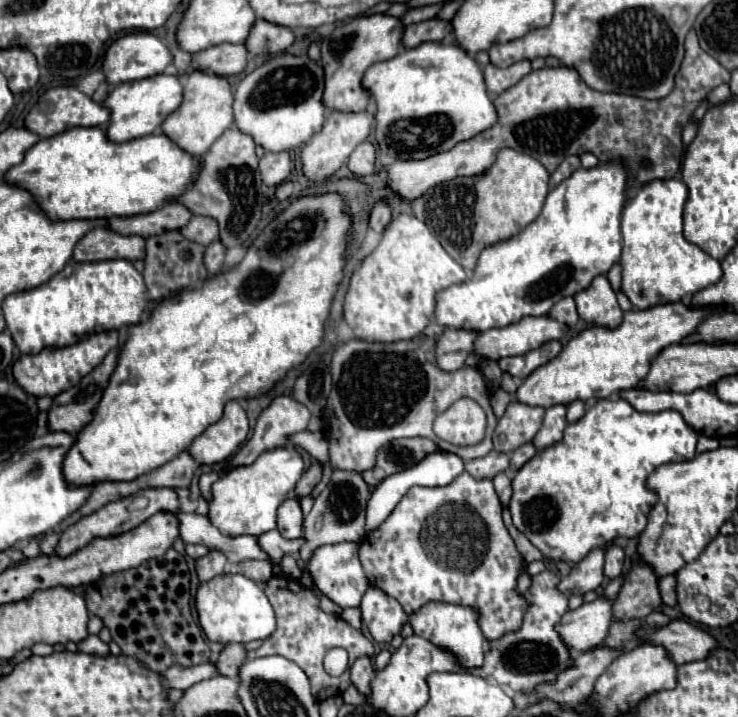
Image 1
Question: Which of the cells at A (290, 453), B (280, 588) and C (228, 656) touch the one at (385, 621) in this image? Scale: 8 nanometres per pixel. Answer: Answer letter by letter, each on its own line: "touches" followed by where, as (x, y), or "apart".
A: apart
B: touches (370, 638)
C: apart

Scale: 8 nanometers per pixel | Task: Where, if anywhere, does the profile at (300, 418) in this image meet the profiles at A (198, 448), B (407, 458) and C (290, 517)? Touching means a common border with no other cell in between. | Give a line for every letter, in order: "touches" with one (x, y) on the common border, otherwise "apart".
A: touches (239, 448)
B: apart
C: apart

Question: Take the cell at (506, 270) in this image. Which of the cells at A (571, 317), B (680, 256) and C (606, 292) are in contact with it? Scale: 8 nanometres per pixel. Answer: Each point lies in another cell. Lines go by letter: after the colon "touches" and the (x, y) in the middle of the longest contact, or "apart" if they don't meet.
A: touches (558, 301)
B: touches (620, 228)
C: touches (589, 284)

